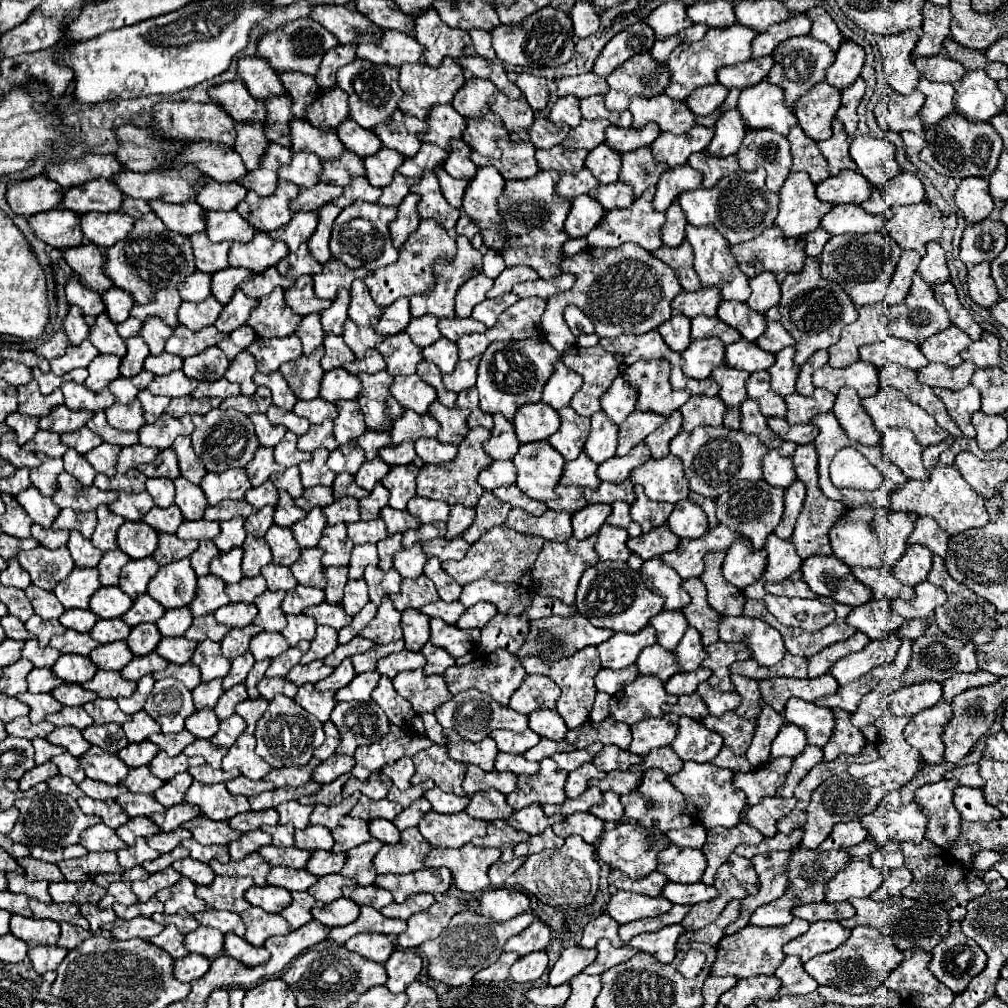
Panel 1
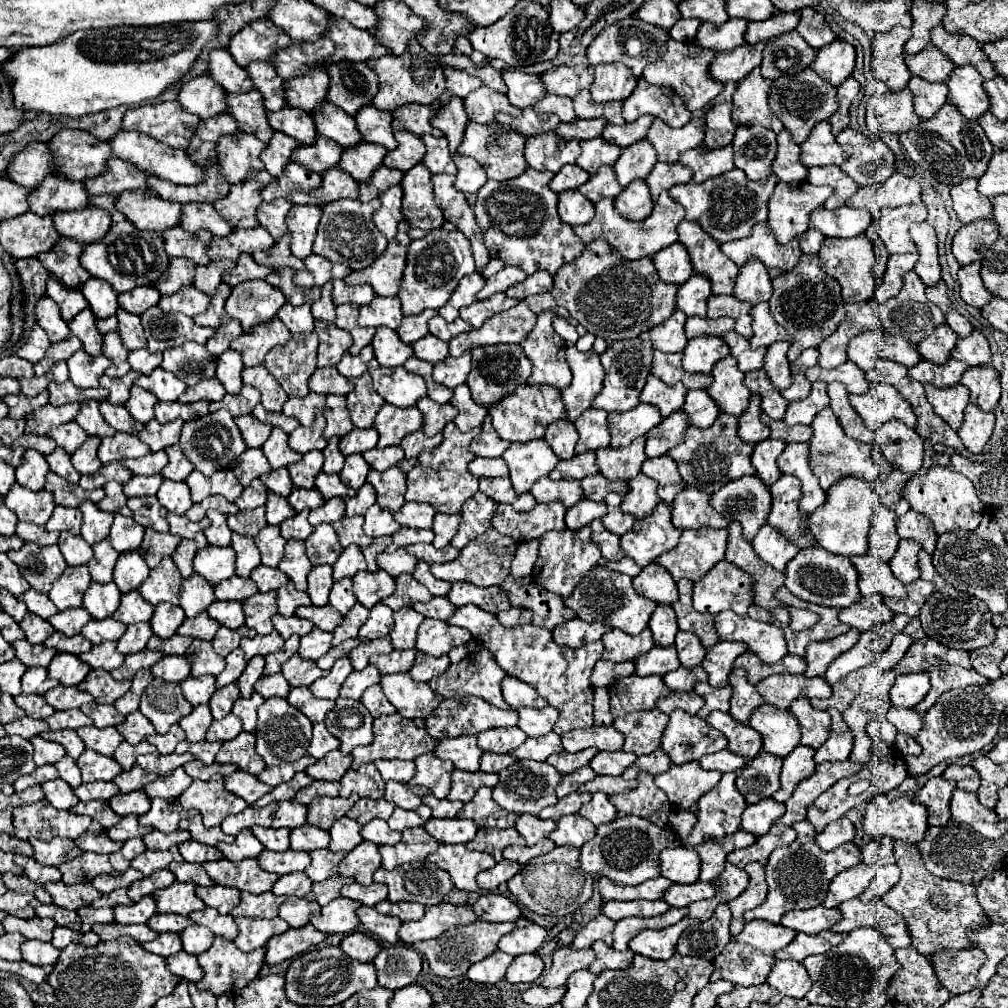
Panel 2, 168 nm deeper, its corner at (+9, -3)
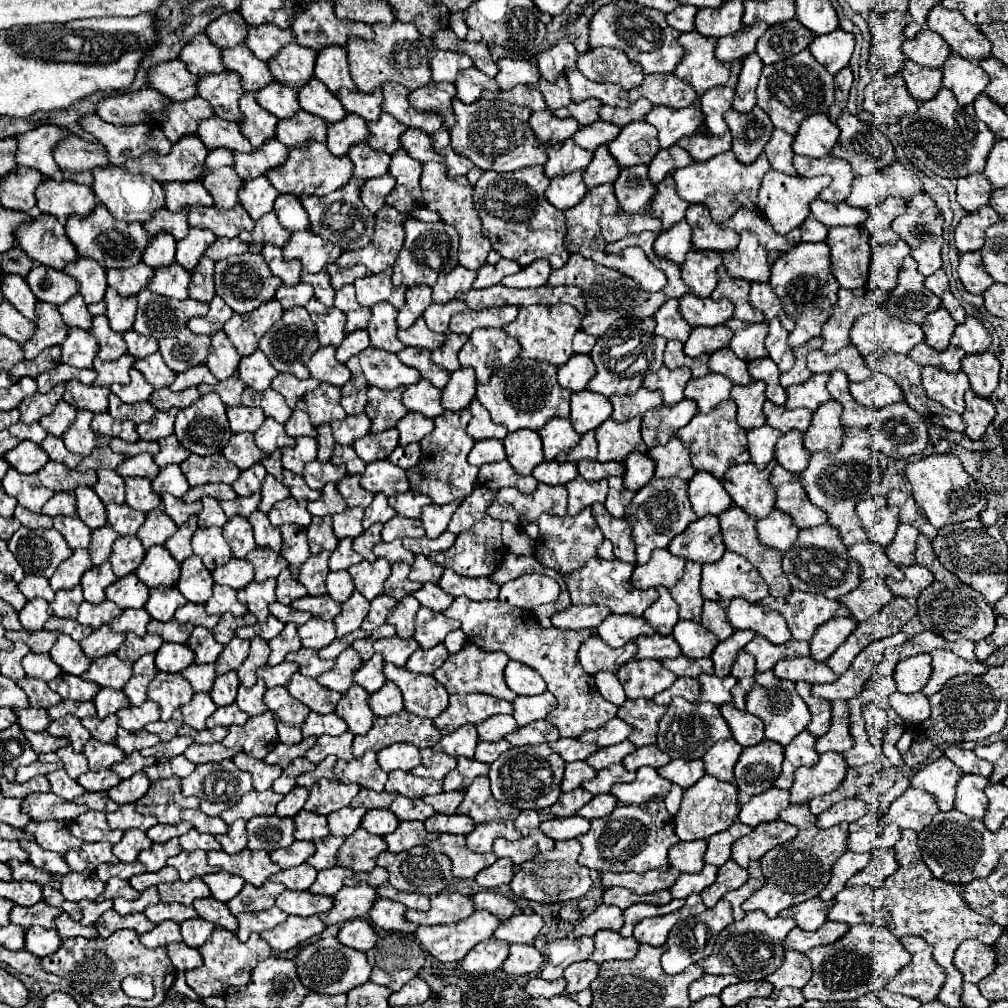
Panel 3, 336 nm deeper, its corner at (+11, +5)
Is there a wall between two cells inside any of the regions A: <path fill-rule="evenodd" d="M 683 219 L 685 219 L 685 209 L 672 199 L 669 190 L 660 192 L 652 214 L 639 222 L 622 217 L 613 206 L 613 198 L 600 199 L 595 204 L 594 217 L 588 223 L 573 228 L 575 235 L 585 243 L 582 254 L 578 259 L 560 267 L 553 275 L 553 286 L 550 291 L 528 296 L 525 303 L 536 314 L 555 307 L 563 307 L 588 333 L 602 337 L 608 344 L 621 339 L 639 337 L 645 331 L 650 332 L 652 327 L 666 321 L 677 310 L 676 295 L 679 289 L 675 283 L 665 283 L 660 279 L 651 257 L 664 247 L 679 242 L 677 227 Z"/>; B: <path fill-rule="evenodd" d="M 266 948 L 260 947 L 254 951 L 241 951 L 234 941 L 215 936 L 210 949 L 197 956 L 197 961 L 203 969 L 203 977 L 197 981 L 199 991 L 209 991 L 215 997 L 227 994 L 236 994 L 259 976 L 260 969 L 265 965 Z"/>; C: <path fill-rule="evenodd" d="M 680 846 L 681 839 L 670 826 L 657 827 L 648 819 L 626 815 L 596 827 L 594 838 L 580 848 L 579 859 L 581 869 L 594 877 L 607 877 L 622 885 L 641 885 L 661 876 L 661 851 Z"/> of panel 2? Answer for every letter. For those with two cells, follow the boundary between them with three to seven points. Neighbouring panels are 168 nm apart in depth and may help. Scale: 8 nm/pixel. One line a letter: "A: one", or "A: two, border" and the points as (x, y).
A: two, border (585, 244), (592, 239), (602, 238), (621, 258), (628, 260), (644, 256), (650, 258)
B: one
C: one

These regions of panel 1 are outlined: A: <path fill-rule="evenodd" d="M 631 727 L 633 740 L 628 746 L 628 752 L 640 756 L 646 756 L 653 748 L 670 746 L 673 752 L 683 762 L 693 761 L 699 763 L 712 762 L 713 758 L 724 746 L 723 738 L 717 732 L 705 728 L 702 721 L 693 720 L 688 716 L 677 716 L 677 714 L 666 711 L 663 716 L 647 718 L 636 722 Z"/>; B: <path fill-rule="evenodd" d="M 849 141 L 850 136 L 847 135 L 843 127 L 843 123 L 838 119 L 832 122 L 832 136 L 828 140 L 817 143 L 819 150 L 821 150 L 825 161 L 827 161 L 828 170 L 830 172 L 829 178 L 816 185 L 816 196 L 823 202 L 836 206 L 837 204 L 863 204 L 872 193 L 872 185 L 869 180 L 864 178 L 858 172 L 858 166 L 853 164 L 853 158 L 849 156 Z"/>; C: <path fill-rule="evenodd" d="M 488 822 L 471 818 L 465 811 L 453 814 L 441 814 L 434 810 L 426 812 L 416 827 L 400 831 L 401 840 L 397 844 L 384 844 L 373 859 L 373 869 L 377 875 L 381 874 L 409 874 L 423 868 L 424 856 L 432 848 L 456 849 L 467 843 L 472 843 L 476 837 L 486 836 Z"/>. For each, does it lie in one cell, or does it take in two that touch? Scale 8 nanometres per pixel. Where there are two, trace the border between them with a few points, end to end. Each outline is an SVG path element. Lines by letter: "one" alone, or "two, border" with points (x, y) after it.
A: two, border (680, 716), (677, 723), (678, 730), (670, 745)
B: two, border (857, 171), (843, 169), (836, 175), (830, 175)
C: two, border (416, 826), (424, 837), (432, 847)

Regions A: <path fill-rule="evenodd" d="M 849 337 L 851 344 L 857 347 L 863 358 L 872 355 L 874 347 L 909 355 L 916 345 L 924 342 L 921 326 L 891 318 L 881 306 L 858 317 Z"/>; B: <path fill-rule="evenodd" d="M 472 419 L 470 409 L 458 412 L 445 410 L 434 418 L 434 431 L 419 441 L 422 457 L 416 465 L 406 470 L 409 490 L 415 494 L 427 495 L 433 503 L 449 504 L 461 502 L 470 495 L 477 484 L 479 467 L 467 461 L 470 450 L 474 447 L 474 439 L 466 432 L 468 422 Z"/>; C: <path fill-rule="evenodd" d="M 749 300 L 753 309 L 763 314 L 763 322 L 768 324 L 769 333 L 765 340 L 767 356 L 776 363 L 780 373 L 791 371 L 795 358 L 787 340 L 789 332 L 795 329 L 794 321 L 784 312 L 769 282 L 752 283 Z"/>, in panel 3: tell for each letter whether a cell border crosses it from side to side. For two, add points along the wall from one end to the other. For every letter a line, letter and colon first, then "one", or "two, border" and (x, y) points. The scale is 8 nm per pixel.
A: one
B: one
C: two, border (768, 324), (775, 317), (789, 331)

